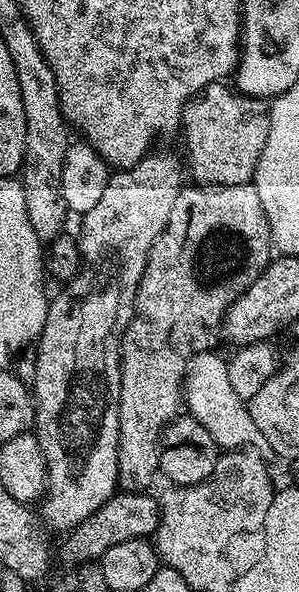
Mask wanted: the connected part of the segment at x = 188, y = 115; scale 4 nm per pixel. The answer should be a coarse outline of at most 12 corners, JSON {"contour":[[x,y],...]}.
{"contour":[[214,81],[182,109],[199,185],[253,179],[267,103]]}

